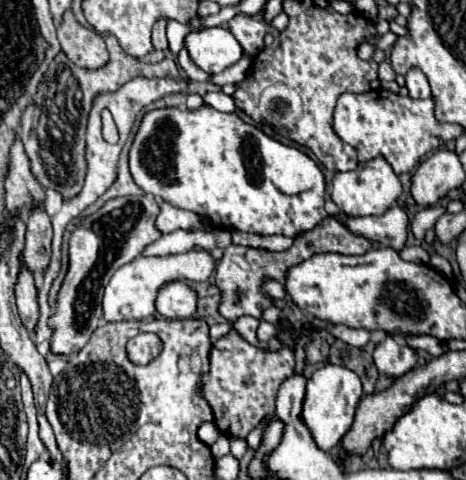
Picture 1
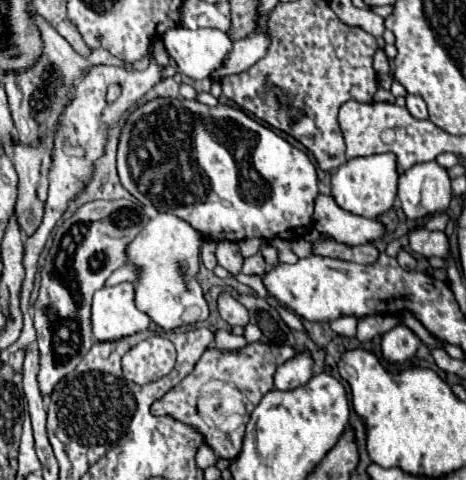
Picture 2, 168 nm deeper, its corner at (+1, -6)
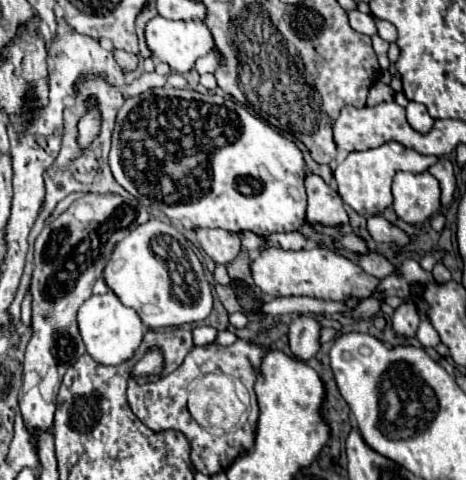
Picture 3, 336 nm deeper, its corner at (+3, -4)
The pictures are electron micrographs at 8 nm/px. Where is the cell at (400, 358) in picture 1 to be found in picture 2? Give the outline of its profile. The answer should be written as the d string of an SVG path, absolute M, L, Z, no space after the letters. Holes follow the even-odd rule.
M404 324L394 326L382 336L382 354L390 362L404 362L416 354L422 340Z

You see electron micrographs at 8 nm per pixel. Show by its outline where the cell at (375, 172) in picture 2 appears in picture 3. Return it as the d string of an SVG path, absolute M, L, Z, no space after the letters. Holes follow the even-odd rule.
M386 142L386 144L372 148L372 150L350 152L348 158L332 170L332 174L334 174L334 180L338 184L338 194L340 194L342 202L348 204L358 214L374 216L392 204L390 184L392 184L392 178L398 170L418 174L418 172L426 172L436 162L438 162L436 156L420 156L412 148L406 148L398 142Z

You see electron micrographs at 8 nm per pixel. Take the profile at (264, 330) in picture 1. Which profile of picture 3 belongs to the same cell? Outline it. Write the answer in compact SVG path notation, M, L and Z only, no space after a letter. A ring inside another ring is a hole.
M198 326L198 328L194 328L192 334L194 334L196 346L204 346L204 344L212 344L216 340L218 330L212 326Z

